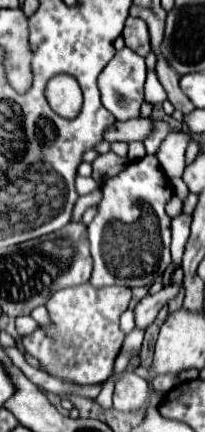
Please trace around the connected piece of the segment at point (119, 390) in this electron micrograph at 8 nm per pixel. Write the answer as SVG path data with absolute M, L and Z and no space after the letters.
M122 370L120 380L116 382L114 390L114 406L122 412L138 410L144 406L148 396L148 384L138 374Z

